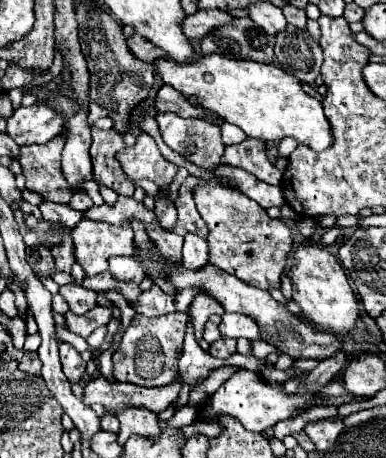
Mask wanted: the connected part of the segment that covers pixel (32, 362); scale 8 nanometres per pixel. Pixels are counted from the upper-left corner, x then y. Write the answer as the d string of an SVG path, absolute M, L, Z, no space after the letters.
M24 356L22 360L20 360L20 370L22 372L28 372L28 374L40 374L40 360L38 360L38 356Z

